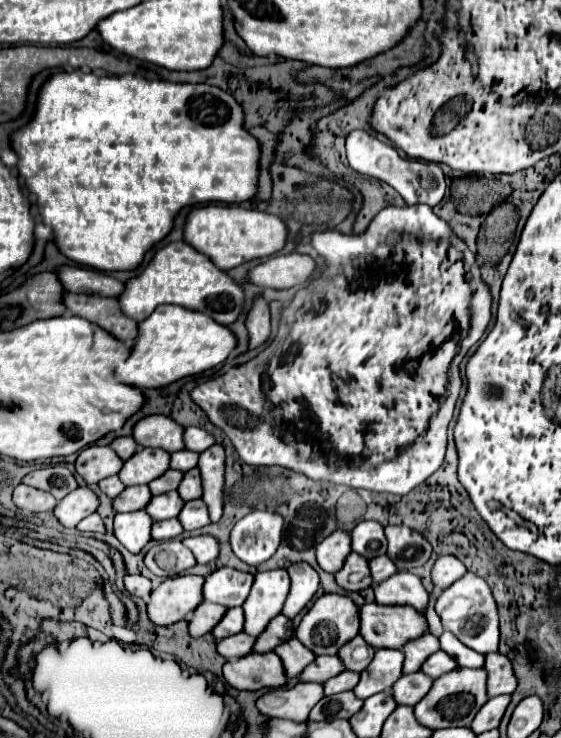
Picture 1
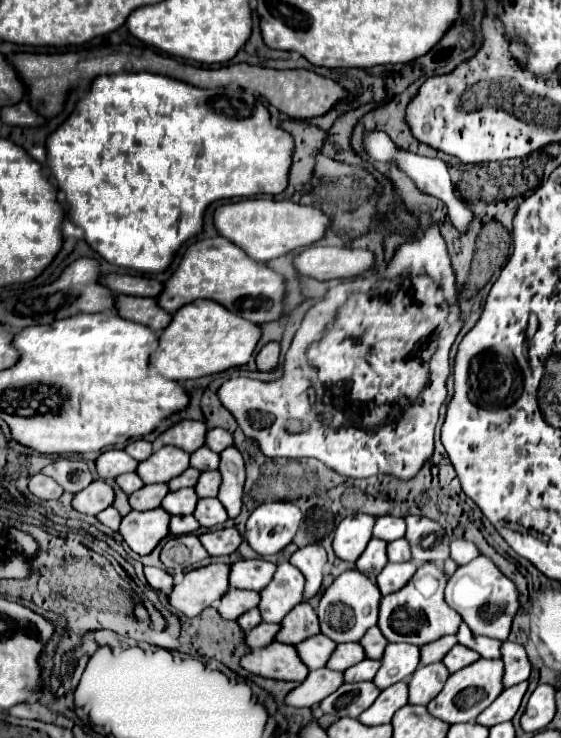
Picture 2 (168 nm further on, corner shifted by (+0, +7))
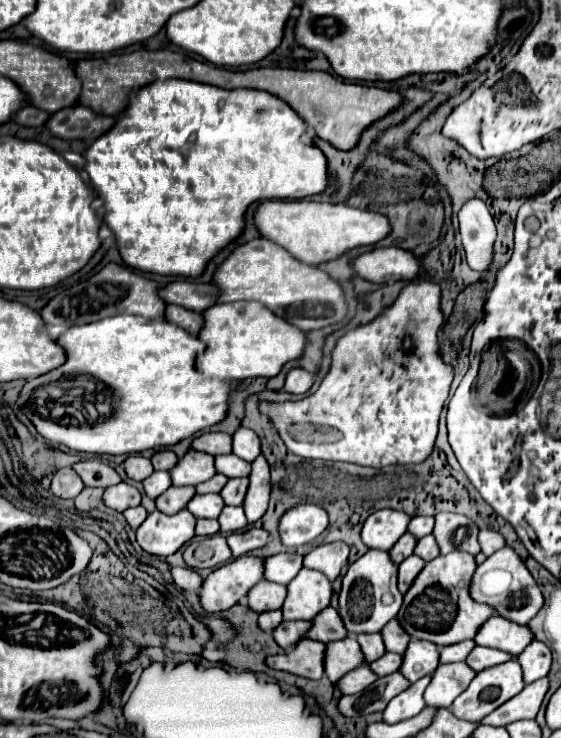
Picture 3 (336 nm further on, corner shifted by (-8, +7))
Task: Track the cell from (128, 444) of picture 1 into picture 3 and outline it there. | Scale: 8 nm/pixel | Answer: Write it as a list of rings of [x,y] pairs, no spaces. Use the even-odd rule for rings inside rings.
[[[162,449],[152,455],[154,469],[162,469],[162,471],[168,471],[172,465],[176,465],[176,461],[178,461],[178,457],[170,449]]]

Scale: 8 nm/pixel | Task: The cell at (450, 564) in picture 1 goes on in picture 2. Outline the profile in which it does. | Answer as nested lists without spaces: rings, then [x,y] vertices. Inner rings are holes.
[[[466,539],[452,541],[452,559],[456,559],[458,565],[470,563],[476,555],[480,555],[480,551],[476,549],[476,545],[472,545],[472,541],[466,541]]]

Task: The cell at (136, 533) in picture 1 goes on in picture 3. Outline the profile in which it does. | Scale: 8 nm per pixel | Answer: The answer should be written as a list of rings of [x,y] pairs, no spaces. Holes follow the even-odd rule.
[[[182,509],[176,515],[152,511],[136,529],[136,539],[146,553],[166,557],[176,553],[182,543],[194,537],[194,523],[196,519],[188,509]]]

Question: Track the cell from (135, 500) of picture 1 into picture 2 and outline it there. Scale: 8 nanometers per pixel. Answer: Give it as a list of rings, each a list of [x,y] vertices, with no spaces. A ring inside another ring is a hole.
[[[158,483],[158,485],[144,485],[144,489],[136,491],[130,495],[130,505],[136,511],[150,511],[160,507],[162,499],[168,493],[168,485],[166,483]]]

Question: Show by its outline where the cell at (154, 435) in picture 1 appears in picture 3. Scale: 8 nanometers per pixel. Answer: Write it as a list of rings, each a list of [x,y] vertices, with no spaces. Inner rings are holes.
[[[204,433],[192,441],[192,449],[208,455],[222,455],[232,451],[232,437],[228,433]]]

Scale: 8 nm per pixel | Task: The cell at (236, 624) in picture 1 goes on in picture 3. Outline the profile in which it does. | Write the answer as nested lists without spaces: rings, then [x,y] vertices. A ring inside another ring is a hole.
[[[264,611],[264,613],[260,613],[260,617],[258,617],[258,625],[260,625],[260,629],[264,629],[264,631],[272,631],[272,629],[276,629],[276,625],[282,621],[282,613],[280,611]]]

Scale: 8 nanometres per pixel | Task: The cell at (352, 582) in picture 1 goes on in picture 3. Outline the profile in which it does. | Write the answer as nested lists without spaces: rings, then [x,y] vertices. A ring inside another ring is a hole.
[[[404,533],[404,535],[396,541],[396,545],[388,551],[388,553],[390,553],[390,557],[392,557],[392,563],[394,563],[394,565],[398,565],[402,559],[406,559],[406,557],[412,553],[414,543],[416,543],[416,539],[414,539],[414,537],[410,537],[410,533]]]

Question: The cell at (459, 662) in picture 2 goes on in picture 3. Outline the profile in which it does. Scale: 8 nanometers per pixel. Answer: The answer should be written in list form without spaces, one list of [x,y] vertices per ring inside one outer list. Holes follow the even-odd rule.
[[[474,647],[472,653],[466,657],[466,665],[474,671],[482,671],[486,667],[498,665],[498,663],[506,663],[508,659],[512,659],[508,653],[498,651],[498,649],[488,649],[488,647]]]

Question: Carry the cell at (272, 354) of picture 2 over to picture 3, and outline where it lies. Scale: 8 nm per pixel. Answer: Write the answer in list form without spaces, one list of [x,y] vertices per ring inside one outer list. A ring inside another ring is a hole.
[[[294,367],[294,369],[290,369],[288,375],[286,375],[284,391],[300,395],[300,393],[306,393],[306,391],[310,389],[312,383],[314,383],[314,379],[312,379],[312,375],[310,375],[306,369],[302,369],[302,367]]]

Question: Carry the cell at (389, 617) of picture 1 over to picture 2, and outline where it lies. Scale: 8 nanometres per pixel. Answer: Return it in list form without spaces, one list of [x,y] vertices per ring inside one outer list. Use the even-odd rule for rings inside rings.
[[[434,561],[422,563],[412,575],[412,581],[404,585],[404,589],[382,597],[380,619],[378,619],[378,627],[382,635],[390,643],[412,643],[418,647],[432,643],[444,635],[456,635],[456,629],[460,627],[462,619],[460,613],[456,613],[444,601],[446,583],[448,583],[448,575],[438,563]]]

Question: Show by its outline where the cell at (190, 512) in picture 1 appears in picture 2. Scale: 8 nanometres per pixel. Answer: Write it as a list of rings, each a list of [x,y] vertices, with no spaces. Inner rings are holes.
[[[200,499],[198,507],[194,511],[194,517],[206,529],[212,529],[212,527],[222,525],[222,523],[228,521],[228,513],[218,499]]]

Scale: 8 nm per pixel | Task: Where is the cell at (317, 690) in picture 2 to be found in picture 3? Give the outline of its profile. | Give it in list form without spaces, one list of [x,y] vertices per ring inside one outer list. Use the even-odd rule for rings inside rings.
[[[360,665],[358,669],[352,669],[344,677],[340,677],[338,683],[336,683],[336,687],[340,689],[342,695],[352,695],[352,693],[358,693],[360,689],[368,687],[376,679],[378,677],[368,669],[368,665]]]

